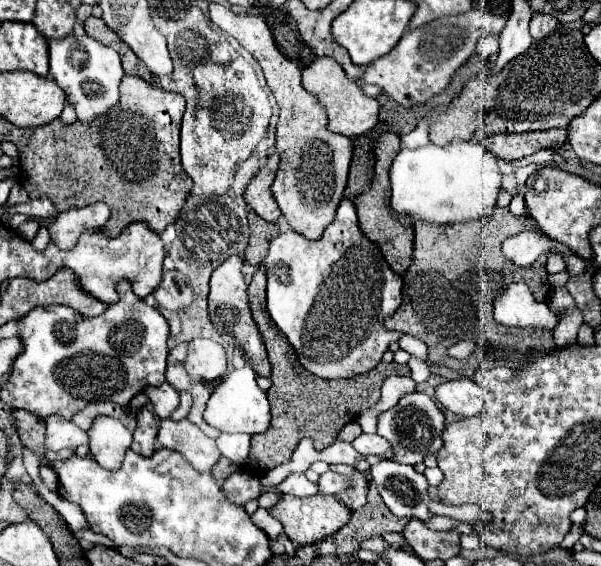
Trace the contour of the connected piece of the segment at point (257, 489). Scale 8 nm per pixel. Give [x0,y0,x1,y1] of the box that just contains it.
[223,472,263,504]

